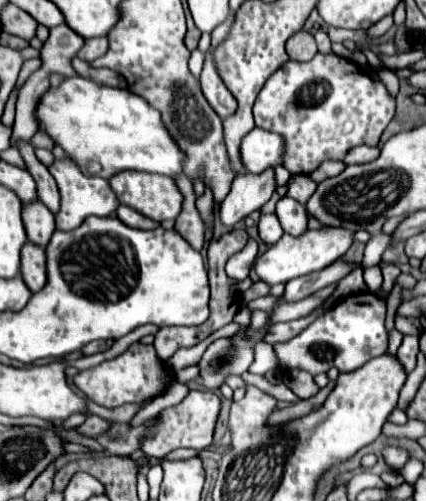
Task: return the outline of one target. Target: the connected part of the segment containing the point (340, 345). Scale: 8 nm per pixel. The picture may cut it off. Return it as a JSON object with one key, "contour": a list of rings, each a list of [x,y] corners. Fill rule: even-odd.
{"contour":[[[360,292],[346,296],[336,306],[320,314],[310,326],[306,326],[298,336],[288,342],[274,344],[278,358],[278,370],[306,370],[312,376],[328,372],[336,366],[342,372],[352,372],[364,366],[368,360],[380,356],[388,348],[388,334],[384,328],[386,300],[374,292]]]}

